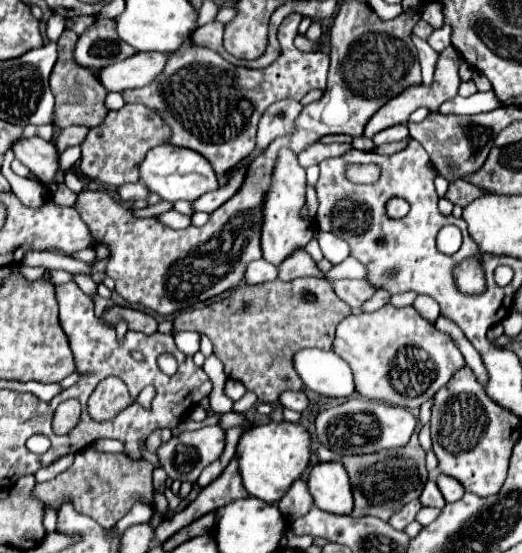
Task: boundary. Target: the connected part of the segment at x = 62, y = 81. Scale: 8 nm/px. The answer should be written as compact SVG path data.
M65 30L57 44L59 44L59 58L51 72L51 92L55 96L55 124L59 128L81 126L81 124L95 128L105 120L105 114L109 112L105 106L105 98L109 92L97 78L97 70L85 68L75 62L73 50L77 44L77 34L73 30Z

